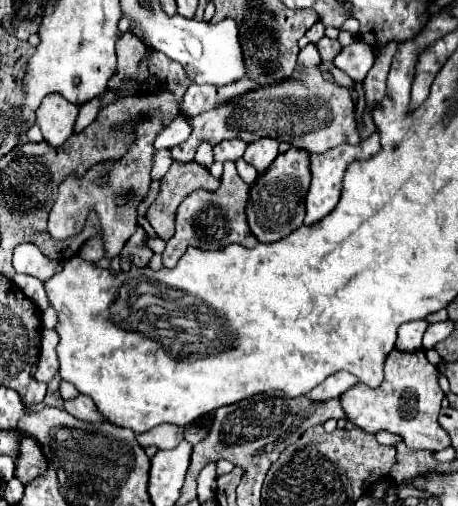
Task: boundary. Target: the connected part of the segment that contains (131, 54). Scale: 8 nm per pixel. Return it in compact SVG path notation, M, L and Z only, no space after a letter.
M133 33L123 34L116 42L117 73L111 77L109 87L119 89L121 81L137 75L137 63L147 55L147 47Z

